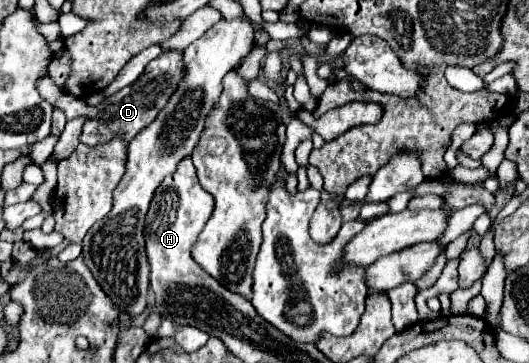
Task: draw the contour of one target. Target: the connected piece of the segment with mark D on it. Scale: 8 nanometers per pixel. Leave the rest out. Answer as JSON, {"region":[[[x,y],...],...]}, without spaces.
{"region":[[[164,51],[158,59],[150,61],[144,69],[144,73],[128,87],[120,89],[118,93],[110,95],[106,99],[106,105],[94,105],[88,107],[82,99],[70,97],[70,95],[62,95],[58,91],[58,87],[54,87],[54,81],[50,79],[50,75],[46,73],[42,79],[38,79],[38,89],[40,95],[54,107],[58,107],[60,111],[64,111],[64,115],[68,119],[76,119],[76,117],[84,117],[84,127],[80,133],[80,143],[88,145],[88,147],[96,147],[98,143],[106,143],[110,139],[120,137],[126,145],[130,143],[130,139],[134,139],[134,135],[138,135],[146,125],[150,125],[158,111],[168,103],[170,95],[174,93],[174,87],[178,87],[178,79],[182,79],[182,51]]]}

